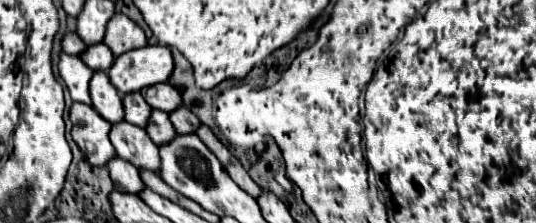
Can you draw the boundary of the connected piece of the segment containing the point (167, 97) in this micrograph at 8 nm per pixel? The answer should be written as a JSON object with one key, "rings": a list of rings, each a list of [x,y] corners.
{"rings":[[[158,83],[158,87],[146,87],[146,91],[140,91],[140,93],[152,109],[172,113],[182,105],[178,91],[170,83]]]}

